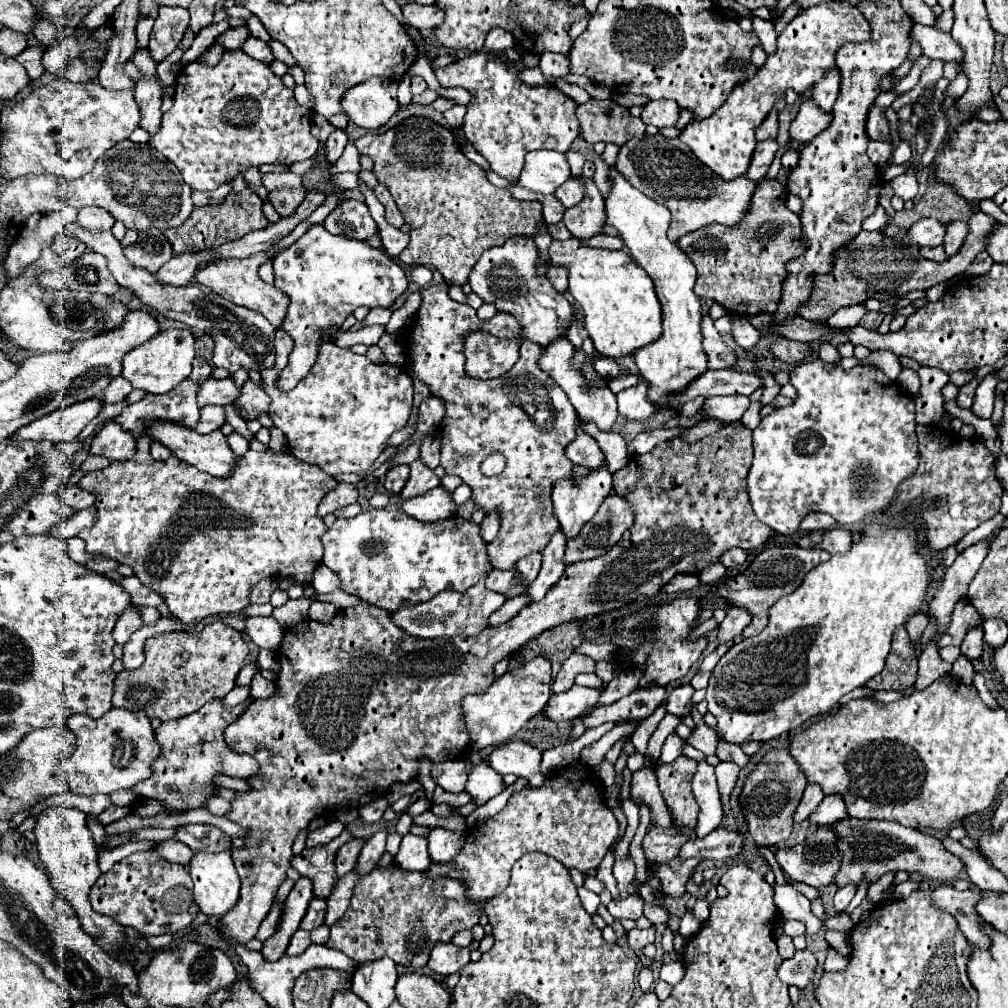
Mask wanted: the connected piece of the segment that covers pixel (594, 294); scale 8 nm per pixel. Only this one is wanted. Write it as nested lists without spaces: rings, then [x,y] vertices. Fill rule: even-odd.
[[[571,237],[567,241],[553,241],[549,257],[553,265],[565,265],[569,269],[569,293],[583,311],[585,329],[589,331],[595,351],[603,357],[619,359],[633,355],[635,349],[661,337],[661,305],[653,281],[625,251],[591,249]]]

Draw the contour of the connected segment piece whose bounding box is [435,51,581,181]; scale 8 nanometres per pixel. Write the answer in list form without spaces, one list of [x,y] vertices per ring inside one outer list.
[[[477,51],[447,67],[437,67],[435,75],[441,87],[465,87],[473,95],[463,121],[465,139],[487,159],[489,167],[507,181],[519,179],[523,159],[529,151],[555,149],[565,153],[581,131],[575,117],[577,103],[553,85],[525,85],[519,77],[517,65],[509,63],[507,57]]]

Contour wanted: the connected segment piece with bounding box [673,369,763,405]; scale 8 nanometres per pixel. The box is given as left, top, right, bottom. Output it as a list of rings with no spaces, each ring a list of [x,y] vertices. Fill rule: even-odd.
[[[721,369],[721,371],[707,371],[701,377],[697,377],[683,393],[677,393],[673,401],[677,405],[687,403],[695,397],[711,397],[711,395],[751,395],[763,387],[763,381],[757,373],[739,373],[733,369]]]

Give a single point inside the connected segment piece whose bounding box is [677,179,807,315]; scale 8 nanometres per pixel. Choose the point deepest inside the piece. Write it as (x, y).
(742, 268)

